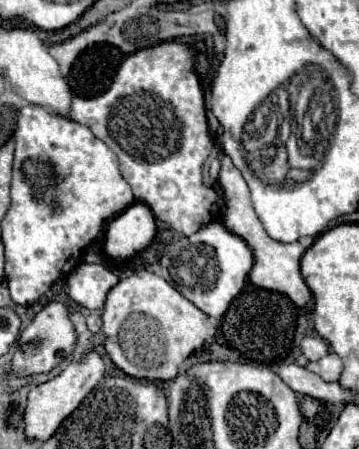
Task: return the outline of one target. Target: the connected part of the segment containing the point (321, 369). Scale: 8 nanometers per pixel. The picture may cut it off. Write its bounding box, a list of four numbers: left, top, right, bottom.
[305,354,343,382]

